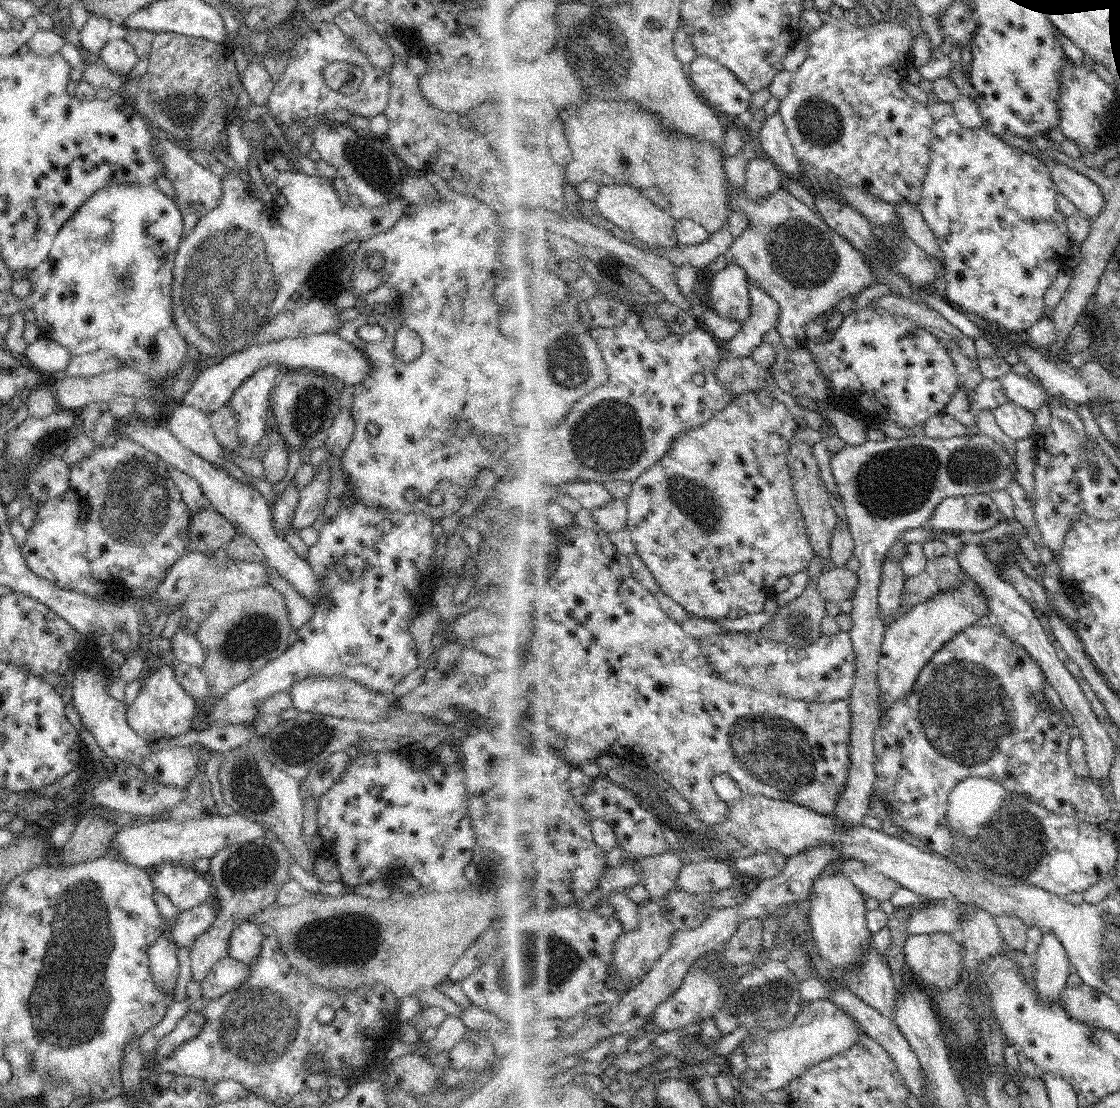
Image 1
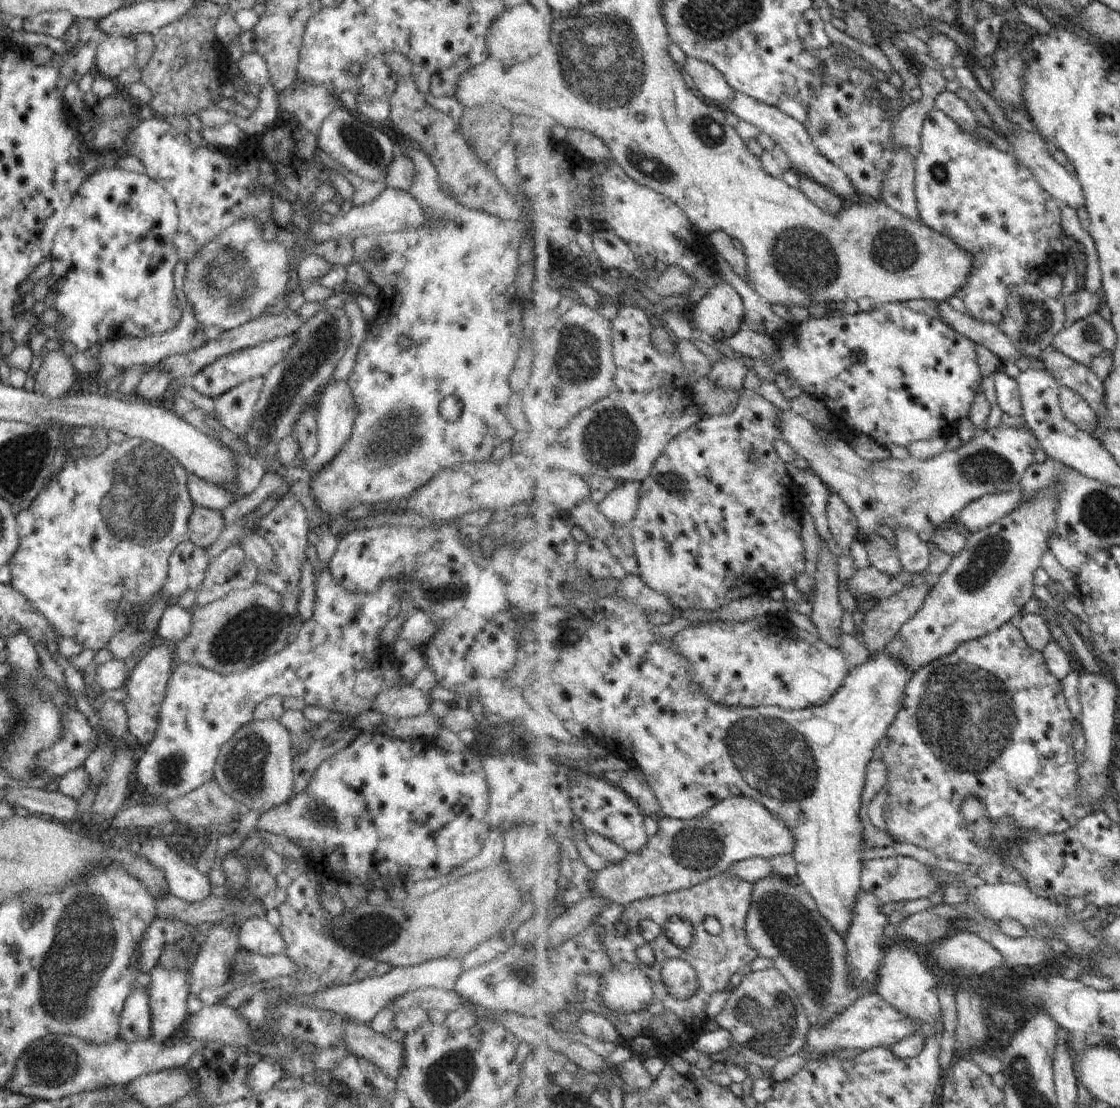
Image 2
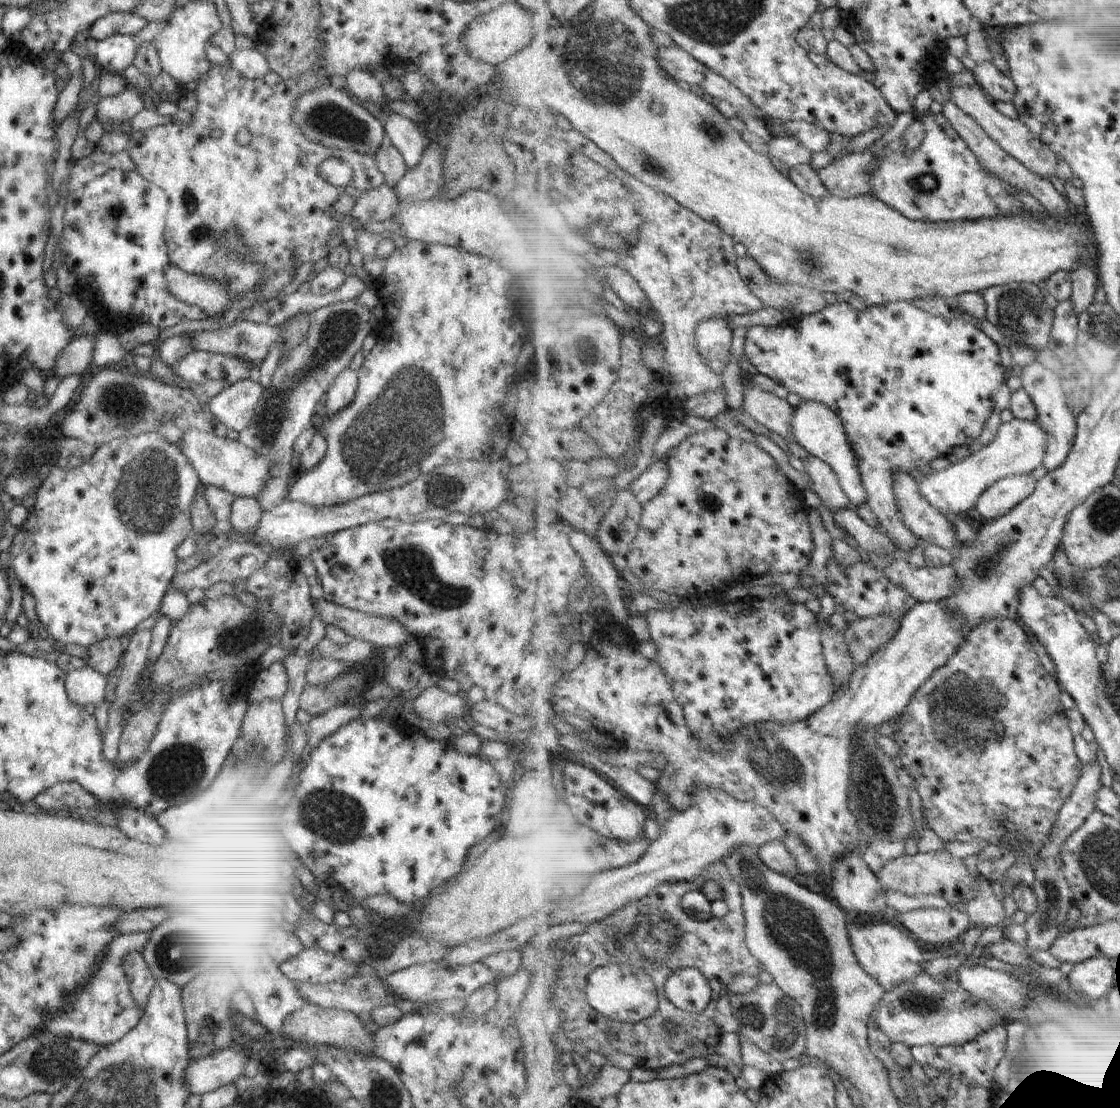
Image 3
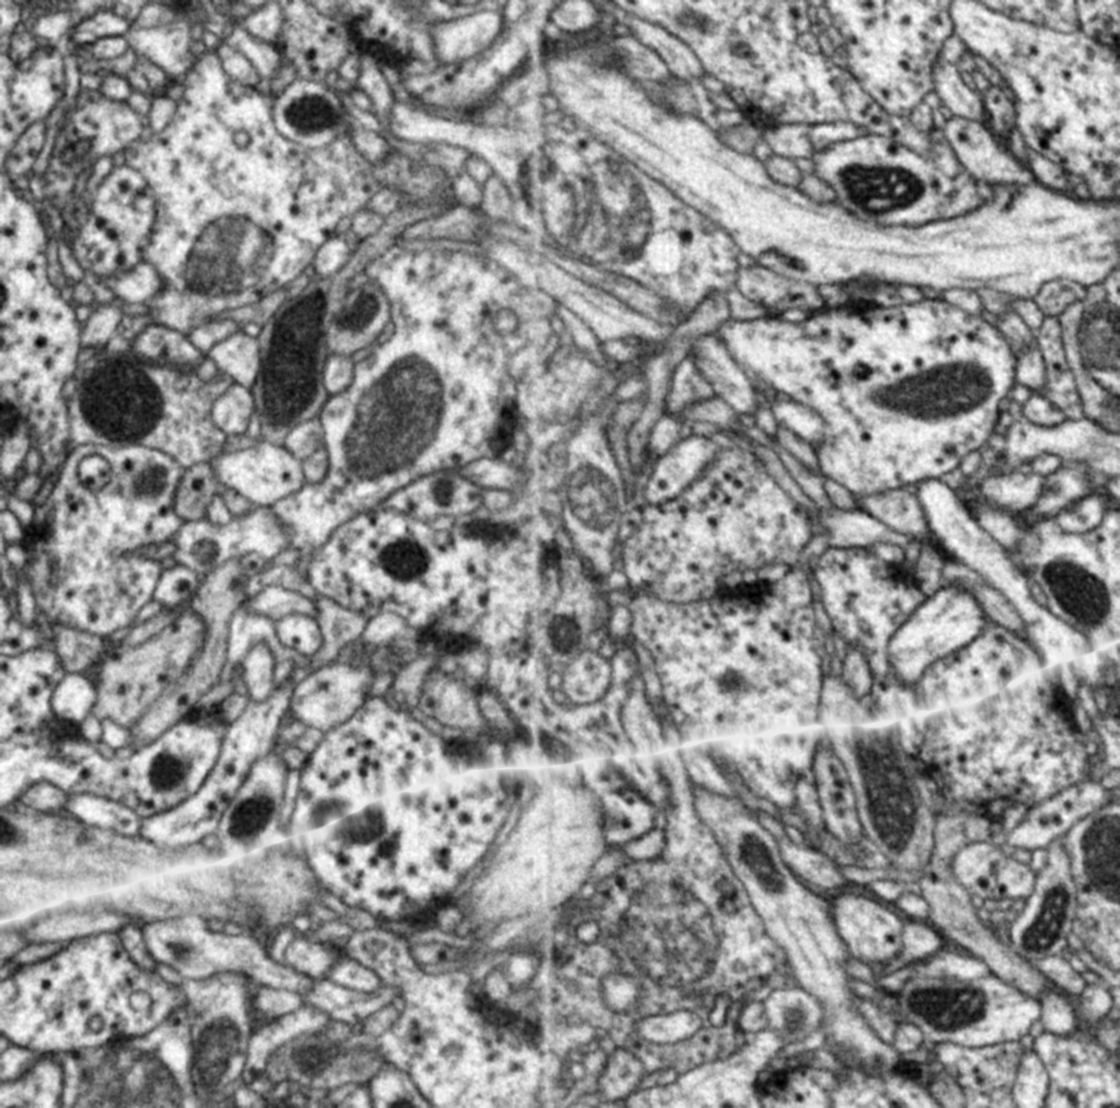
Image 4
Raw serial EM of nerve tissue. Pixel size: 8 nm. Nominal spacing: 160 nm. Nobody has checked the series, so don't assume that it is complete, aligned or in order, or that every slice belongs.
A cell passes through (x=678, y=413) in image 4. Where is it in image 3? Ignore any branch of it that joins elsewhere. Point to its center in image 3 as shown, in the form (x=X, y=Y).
(x=715, y=337)

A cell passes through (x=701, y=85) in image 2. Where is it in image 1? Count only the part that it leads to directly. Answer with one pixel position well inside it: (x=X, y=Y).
(x=717, y=84)

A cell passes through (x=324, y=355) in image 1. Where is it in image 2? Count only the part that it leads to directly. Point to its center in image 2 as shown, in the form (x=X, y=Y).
(x=235, y=368)

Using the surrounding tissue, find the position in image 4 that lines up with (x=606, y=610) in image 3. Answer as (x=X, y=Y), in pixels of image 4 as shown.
(x=600, y=611)

